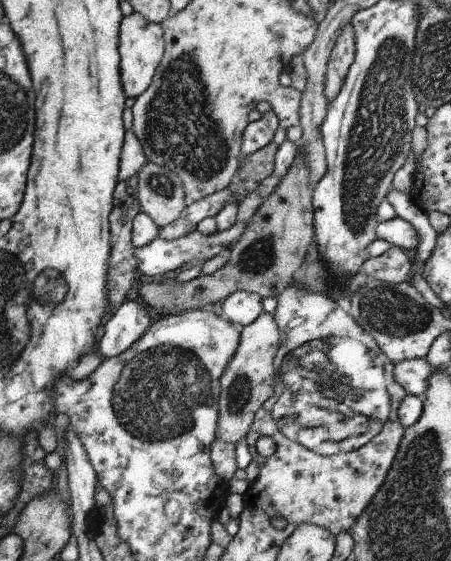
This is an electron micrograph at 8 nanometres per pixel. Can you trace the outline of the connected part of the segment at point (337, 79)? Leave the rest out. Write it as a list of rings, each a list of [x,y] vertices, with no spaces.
[[[350,23],[341,29],[327,63],[323,94],[328,105],[340,93],[342,84],[354,60],[355,33]]]

